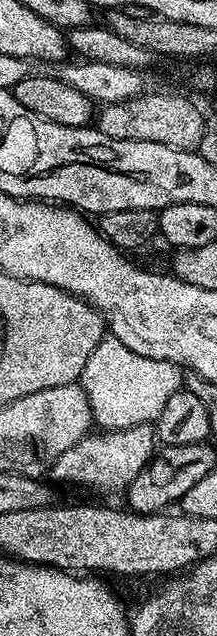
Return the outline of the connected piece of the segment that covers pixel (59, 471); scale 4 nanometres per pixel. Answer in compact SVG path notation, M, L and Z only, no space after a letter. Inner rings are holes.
M151 425L131 426L125 430L92 432L87 438L78 440L74 448L62 452L52 465L50 478L53 483L65 482L68 486L85 486L100 494L112 494L115 490L127 491L128 485L142 472L157 449L158 439Z

